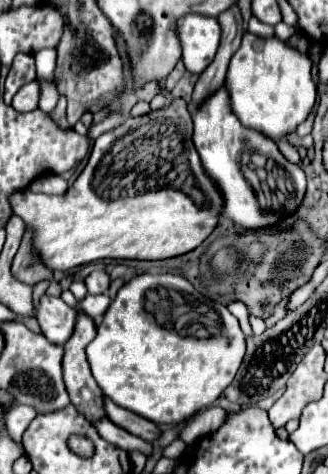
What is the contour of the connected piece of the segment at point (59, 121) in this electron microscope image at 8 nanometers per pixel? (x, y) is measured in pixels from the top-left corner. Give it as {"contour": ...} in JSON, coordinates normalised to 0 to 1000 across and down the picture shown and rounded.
{"contour":[[[186,205],[180,217],[174,217],[174,226],[149,238],[149,247],[162,251],[162,259],[168,259],[186,276],[210,276],[210,272],[216,272],[216,264],[198,255],[198,222],[204,222],[204,209]]]}

